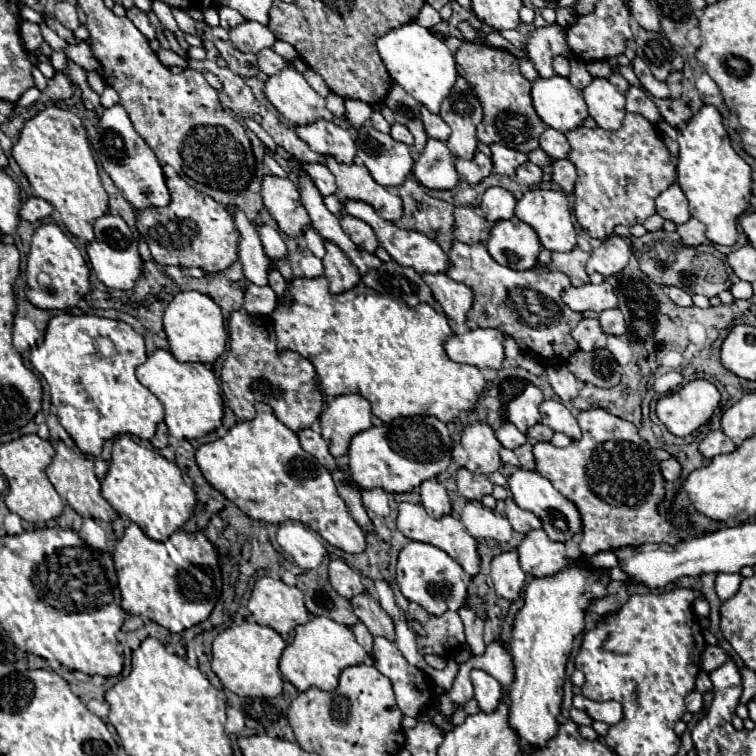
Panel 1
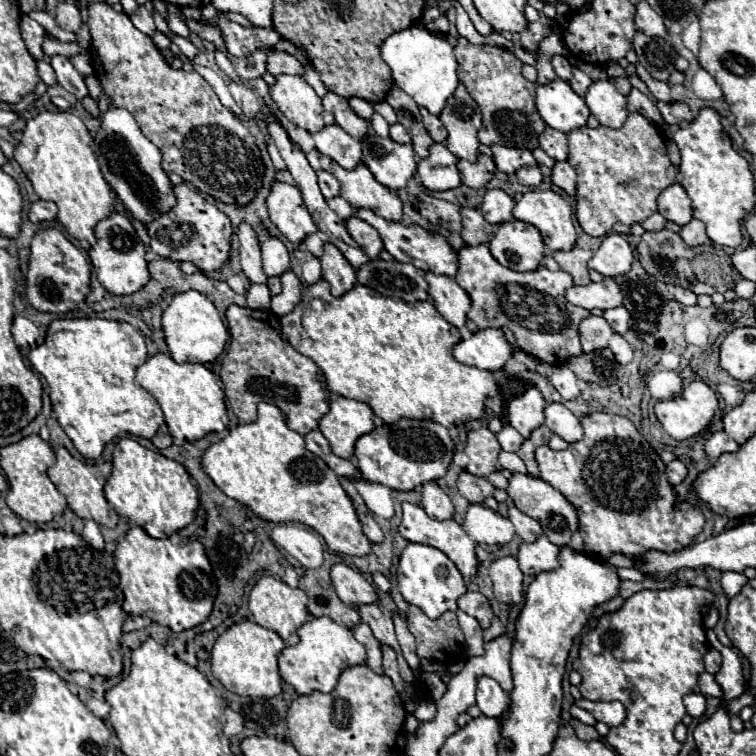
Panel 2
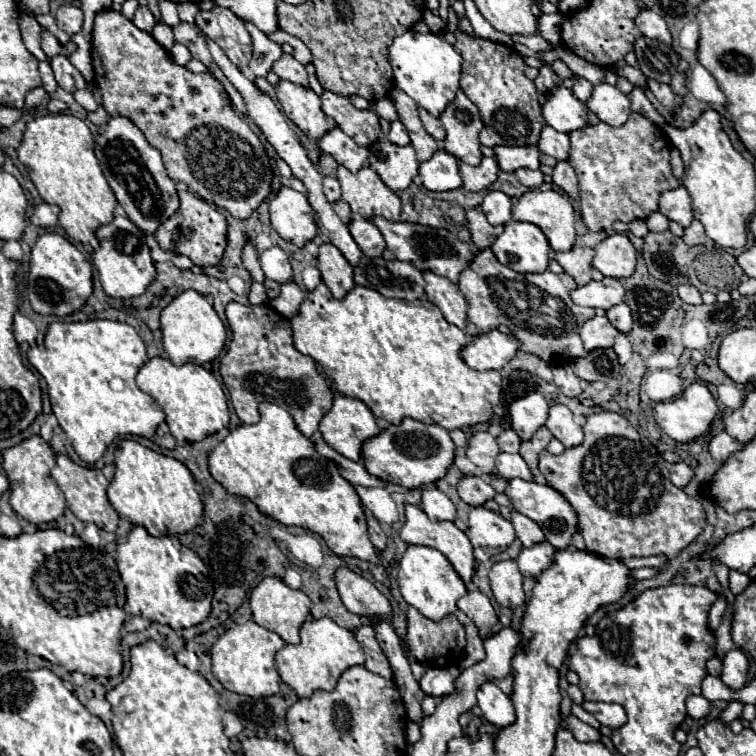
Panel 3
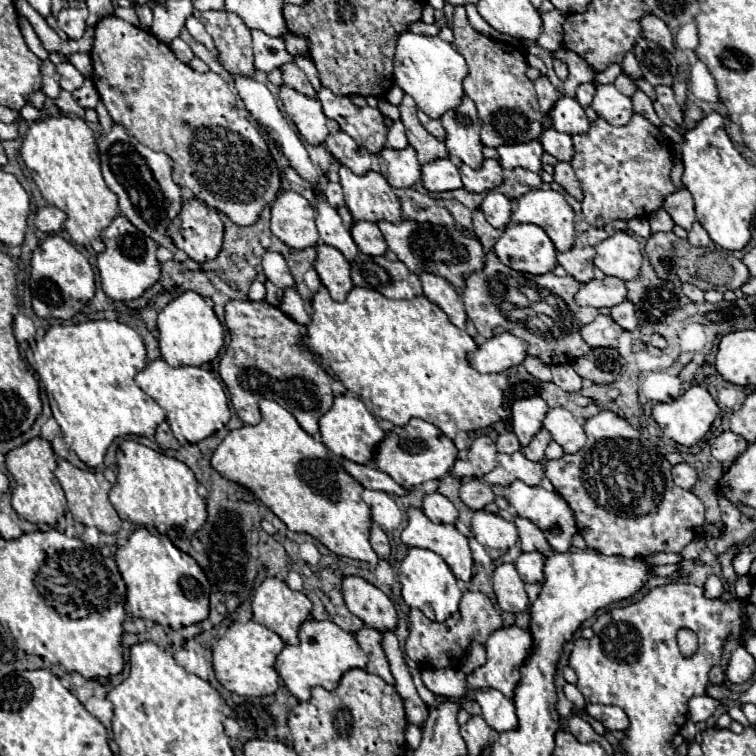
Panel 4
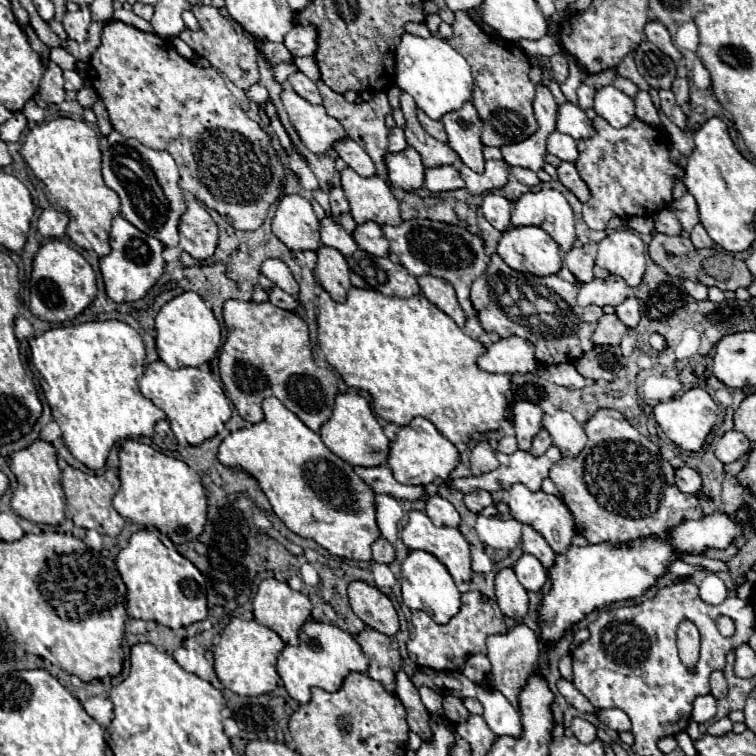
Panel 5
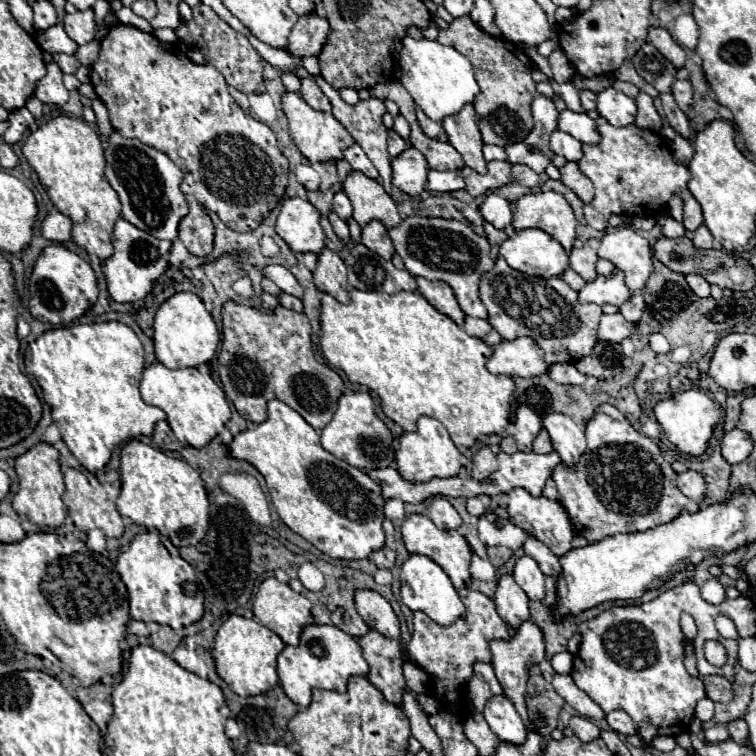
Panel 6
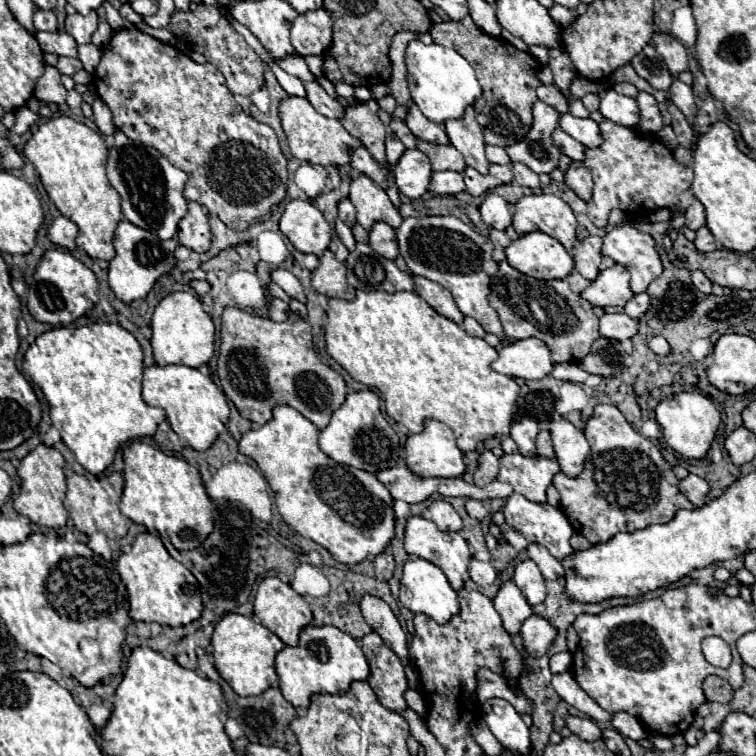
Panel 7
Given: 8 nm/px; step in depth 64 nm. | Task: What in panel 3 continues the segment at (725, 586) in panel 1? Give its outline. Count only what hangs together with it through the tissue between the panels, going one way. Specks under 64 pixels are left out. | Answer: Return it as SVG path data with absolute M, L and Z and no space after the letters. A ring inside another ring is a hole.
M736 570L730 572L730 576L728 576L728 586L730 586L730 590L732 590L734 594L740 594L748 584L750 584L748 574L742 574L742 572L736 572Z

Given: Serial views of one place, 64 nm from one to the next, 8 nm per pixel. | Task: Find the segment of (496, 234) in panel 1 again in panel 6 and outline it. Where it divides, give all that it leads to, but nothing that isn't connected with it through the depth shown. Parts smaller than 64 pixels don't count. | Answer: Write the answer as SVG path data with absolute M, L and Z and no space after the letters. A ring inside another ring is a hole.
M538 228L514 232L514 236L500 244L500 256L510 268L540 278L560 276L568 268L568 254L564 248Z

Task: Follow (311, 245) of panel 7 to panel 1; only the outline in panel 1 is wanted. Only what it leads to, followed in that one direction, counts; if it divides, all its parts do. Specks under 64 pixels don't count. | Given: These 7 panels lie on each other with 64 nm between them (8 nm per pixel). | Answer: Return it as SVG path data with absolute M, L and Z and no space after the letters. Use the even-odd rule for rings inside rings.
M264 176L262 180L262 200L270 216L276 220L282 232L288 236L298 236L310 224L310 216L300 202L300 192L290 178Z

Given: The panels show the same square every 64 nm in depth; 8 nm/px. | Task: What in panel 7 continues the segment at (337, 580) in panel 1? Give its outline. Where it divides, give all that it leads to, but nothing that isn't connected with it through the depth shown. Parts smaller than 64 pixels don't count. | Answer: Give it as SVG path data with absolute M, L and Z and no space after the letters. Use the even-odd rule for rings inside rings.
M362 596L360 610L362 610L362 616L368 622L368 626L382 636L382 640L398 654L402 664L408 664L406 634L400 628L400 622L396 620L392 608L376 596Z

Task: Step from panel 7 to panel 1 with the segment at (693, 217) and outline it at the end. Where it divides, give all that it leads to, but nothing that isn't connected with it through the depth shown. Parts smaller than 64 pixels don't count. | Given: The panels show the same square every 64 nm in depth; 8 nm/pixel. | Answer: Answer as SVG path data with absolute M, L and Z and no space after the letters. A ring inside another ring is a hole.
M672 184L664 192L660 192L660 196L656 198L656 212L664 220L670 220L674 224L684 224L690 218L688 198L678 184Z

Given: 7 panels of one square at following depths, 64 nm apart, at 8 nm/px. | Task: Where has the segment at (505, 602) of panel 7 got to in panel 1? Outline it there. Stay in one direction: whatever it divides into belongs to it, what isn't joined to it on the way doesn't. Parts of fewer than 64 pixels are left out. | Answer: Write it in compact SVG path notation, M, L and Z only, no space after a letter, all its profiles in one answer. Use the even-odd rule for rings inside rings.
M508 550L508 552L494 556L490 576L494 582L496 594L506 600L516 600L520 590L526 584L526 574L520 568L516 550Z

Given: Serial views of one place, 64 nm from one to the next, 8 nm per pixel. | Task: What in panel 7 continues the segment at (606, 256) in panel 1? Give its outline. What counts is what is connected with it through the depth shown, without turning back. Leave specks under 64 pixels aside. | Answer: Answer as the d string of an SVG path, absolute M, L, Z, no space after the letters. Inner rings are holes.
M614 226L606 232L602 256L622 264L632 274L630 288L634 294L646 292L648 284L662 274L660 252L648 234L638 232L634 226Z

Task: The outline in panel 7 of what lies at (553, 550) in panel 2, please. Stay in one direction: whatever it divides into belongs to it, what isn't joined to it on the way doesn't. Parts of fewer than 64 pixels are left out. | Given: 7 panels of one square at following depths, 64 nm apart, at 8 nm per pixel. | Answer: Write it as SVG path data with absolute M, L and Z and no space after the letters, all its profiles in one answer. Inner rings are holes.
M526 558L520 564L516 564L516 572L514 578L516 586L522 590L522 594L526 596L528 604L540 604L546 598L546 586L544 586L544 576L540 574L538 566Z

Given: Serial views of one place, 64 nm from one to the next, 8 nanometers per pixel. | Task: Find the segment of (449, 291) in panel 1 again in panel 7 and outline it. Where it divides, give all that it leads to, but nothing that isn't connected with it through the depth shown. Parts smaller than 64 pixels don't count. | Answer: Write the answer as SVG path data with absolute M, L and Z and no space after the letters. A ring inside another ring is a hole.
M414 276L414 284L416 284L416 292L442 316L454 320L458 326L462 326L462 320L464 320L464 314L458 310L456 302L452 300L452 294L448 292L448 288L428 280L428 278L422 278L422 276Z

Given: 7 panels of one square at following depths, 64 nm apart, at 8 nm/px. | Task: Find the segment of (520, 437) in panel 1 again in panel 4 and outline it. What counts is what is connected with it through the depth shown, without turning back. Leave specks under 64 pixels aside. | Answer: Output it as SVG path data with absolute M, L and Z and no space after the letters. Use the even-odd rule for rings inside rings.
M514 432L500 434L498 440L496 440L496 446L498 446L498 452L506 452L506 454L512 454L512 452L520 450L520 442L518 442Z

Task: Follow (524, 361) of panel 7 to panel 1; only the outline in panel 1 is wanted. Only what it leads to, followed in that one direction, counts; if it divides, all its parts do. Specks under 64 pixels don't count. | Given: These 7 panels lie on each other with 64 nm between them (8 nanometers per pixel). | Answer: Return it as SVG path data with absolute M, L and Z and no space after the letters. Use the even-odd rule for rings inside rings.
M476 328L466 334L450 334L444 350L450 360L472 364L476 368L500 370L504 360L504 334L494 328Z

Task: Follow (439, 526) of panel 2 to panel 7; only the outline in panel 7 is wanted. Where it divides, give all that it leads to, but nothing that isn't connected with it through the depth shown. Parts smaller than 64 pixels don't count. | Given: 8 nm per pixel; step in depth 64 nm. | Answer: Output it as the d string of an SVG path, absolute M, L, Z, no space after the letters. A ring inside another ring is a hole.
M410 516L404 528L404 546L408 554L414 554L418 558L430 560L432 564L436 564L438 568L442 568L442 572L448 576L448 582L454 590L460 590L464 586L464 582L468 580L468 564L470 564L470 548L468 542L454 532L452 536L448 532L438 530L438 526L432 520L426 520L422 516Z

